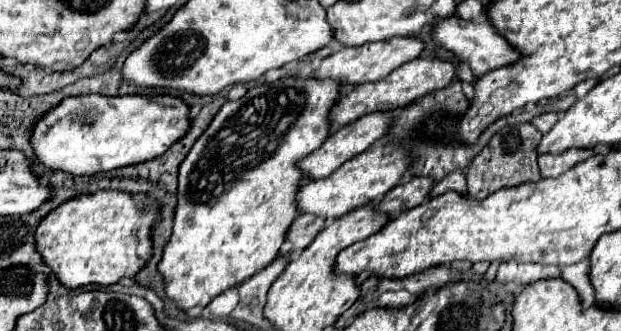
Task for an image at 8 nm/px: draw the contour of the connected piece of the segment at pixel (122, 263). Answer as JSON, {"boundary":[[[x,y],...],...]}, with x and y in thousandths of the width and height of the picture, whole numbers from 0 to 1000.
{"boundary":[[[180,571],[122,589],[64,662],[55,704],[58,758],[68,770],[71,795],[84,813],[84,831],[110,873],[126,873],[145,855],[180,861],[196,837],[216,837],[242,782],[245,770],[242,692],[245,674],[254,662],[254,625],[258,625],[254,607],[248,607],[238,589],[209,589]]]}

